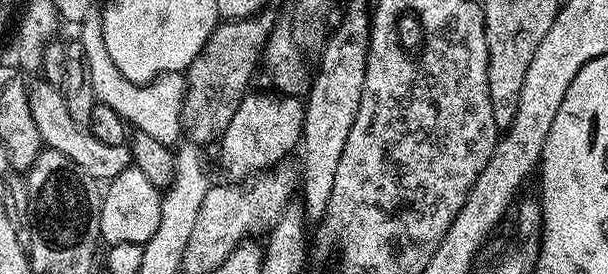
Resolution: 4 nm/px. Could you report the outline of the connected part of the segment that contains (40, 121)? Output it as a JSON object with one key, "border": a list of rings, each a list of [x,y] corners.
{"border":[[[39,79],[34,86],[28,88],[29,105],[33,121],[41,137],[42,144],[50,150],[63,153],[71,158],[71,161],[79,165],[87,174],[99,183],[107,183],[113,180],[119,173],[130,166],[130,146],[119,144],[115,146],[105,145],[86,128],[81,128],[74,123],[69,116],[63,92],[58,86],[54,86],[43,79]]]}

